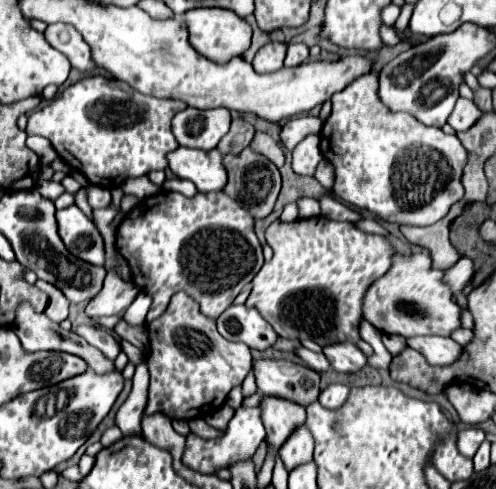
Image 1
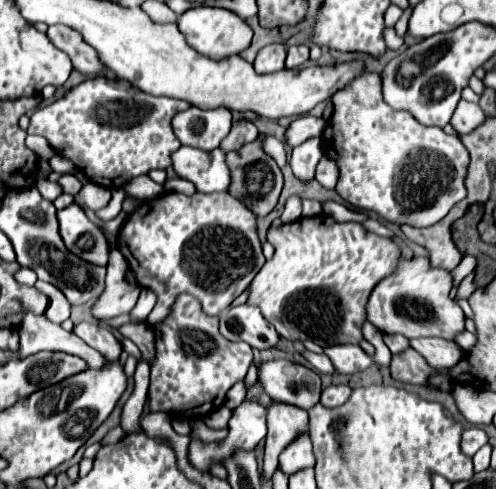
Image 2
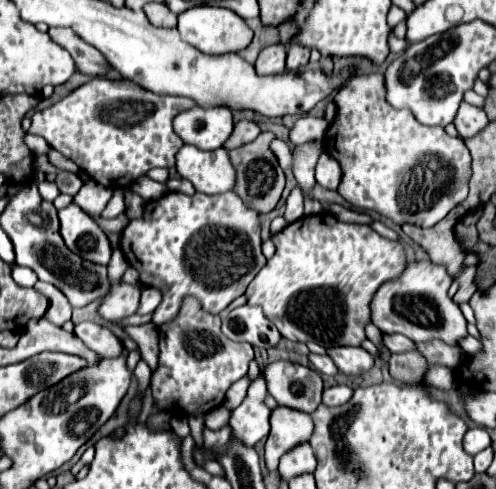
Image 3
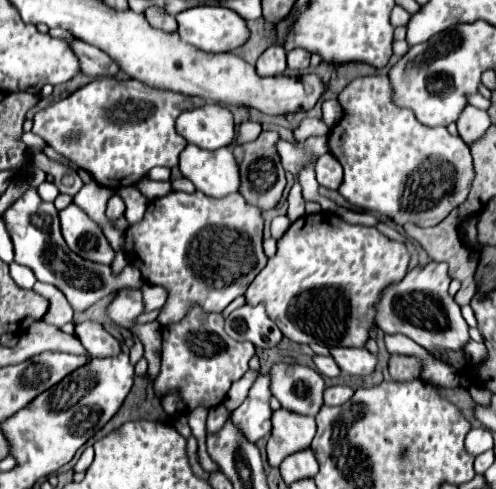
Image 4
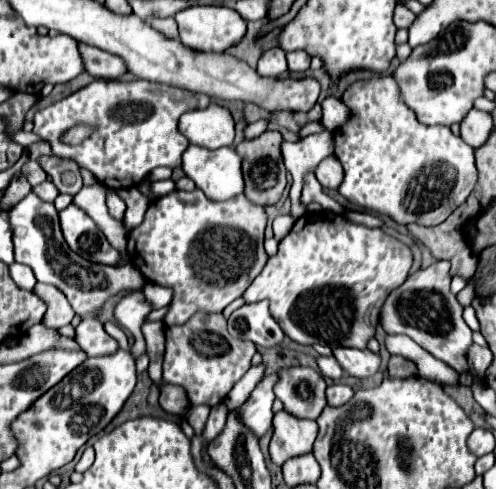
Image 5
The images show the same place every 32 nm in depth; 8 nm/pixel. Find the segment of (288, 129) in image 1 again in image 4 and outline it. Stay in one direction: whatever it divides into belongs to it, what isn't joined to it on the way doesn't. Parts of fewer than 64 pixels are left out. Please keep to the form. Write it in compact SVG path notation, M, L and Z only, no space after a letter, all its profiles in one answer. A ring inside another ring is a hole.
M304 118L296 128L294 128L294 142L304 142L310 136L324 136L330 128L324 124L324 120L318 118Z

